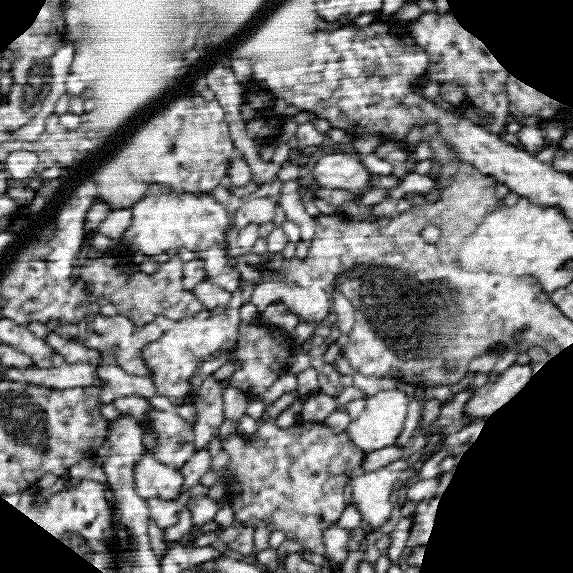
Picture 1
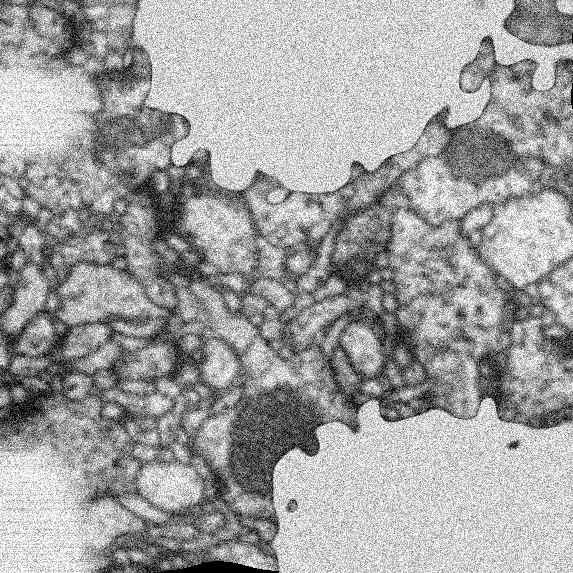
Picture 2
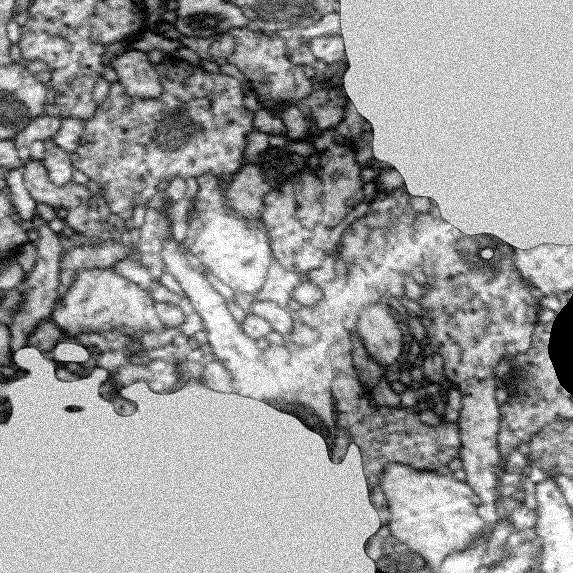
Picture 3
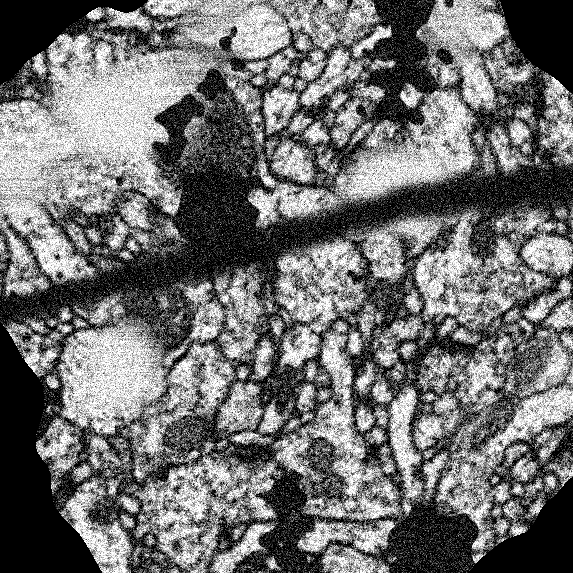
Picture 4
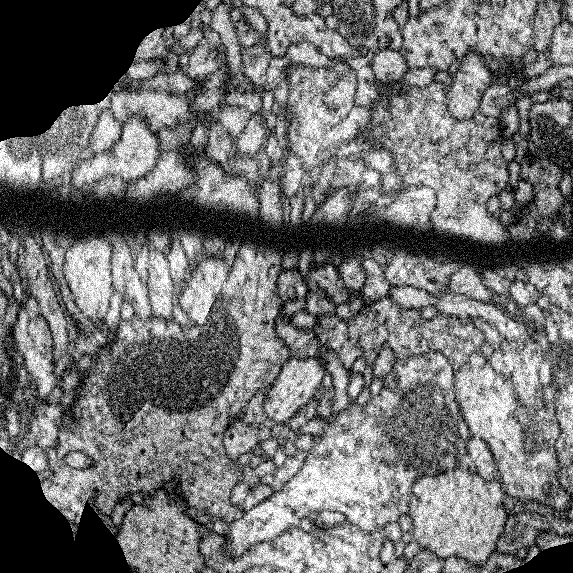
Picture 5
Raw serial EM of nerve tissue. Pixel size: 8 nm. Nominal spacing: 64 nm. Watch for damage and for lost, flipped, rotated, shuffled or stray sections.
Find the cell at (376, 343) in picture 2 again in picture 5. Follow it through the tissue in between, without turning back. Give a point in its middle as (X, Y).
(296, 385)

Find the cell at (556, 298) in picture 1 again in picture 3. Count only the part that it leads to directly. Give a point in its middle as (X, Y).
(373, 552)

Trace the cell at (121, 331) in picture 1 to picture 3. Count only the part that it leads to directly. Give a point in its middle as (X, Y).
(103, 256)

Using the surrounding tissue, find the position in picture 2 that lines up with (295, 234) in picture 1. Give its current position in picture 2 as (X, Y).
(287, 341)

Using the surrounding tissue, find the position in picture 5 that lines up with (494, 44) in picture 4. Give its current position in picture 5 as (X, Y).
(157, 133)

